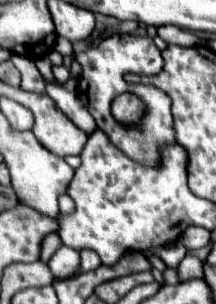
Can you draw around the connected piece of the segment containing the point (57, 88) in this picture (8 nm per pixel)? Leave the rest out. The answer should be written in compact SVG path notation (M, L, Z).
M45 81L45 93L57 103L57 107L85 133L93 133L97 129L93 117L89 115L89 111L83 107L83 103L77 99L75 93L67 91L65 87L61 87L59 83L49 83Z

